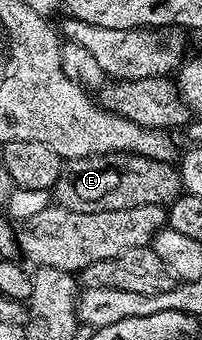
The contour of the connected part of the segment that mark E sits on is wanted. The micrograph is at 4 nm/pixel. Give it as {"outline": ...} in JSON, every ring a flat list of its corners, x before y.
{"outline":[[109,152,103,156,85,156,84,158,65,161,53,186,52,196,57,207,67,208,70,212,92,214,93,212,128,210,129,208,148,206,149,204,169,206,179,196,183,195,183,192,182,177,179,169,173,163,144,158,131,152]]}

